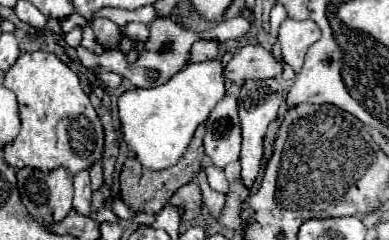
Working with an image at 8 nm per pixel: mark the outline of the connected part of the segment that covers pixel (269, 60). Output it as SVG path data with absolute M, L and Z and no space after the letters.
M262 46L240 48L238 54L234 52L232 60L224 66L224 78L234 82L238 88L242 88L246 80L266 80L280 74L280 62Z

